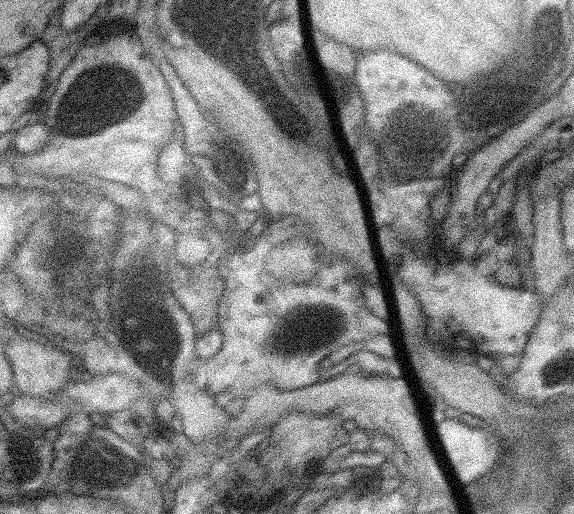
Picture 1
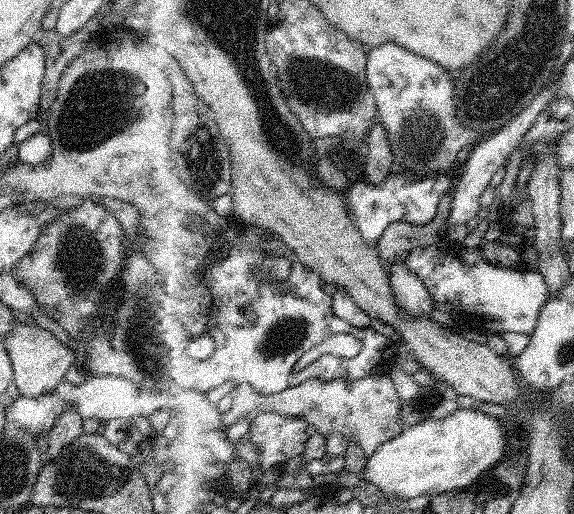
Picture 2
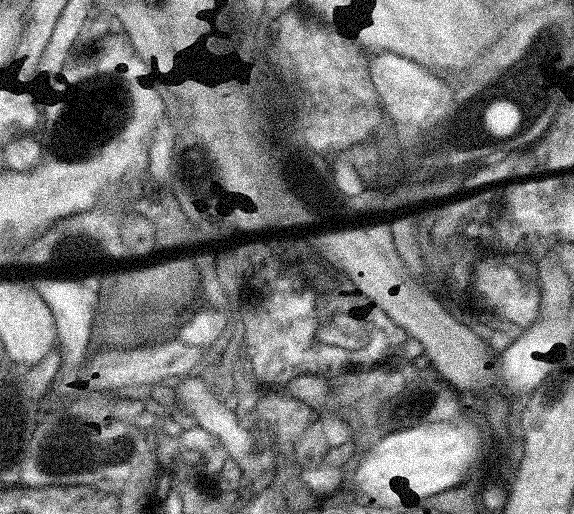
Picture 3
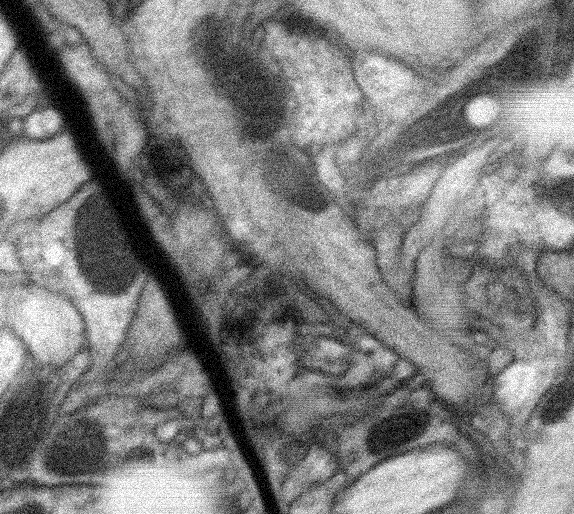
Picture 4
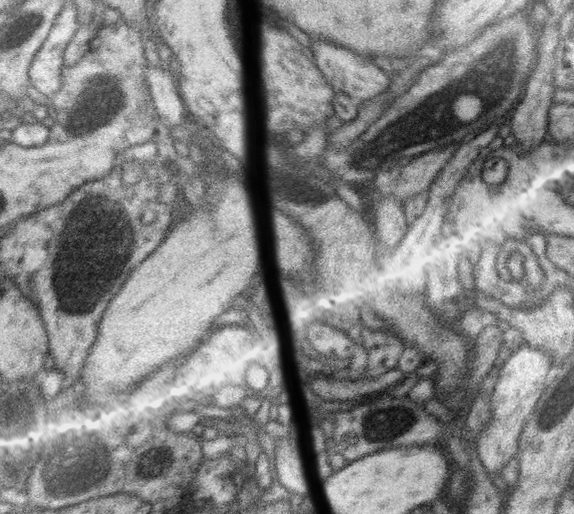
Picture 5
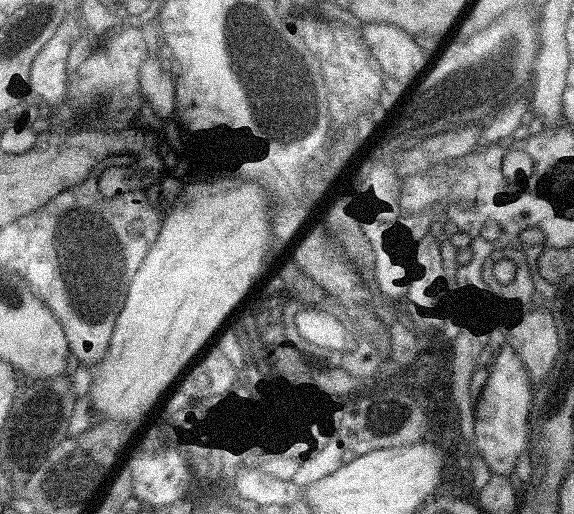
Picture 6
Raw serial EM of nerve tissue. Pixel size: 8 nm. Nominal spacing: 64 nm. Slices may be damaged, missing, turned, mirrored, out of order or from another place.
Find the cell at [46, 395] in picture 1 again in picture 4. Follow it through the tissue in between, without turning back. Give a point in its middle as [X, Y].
[48, 324]

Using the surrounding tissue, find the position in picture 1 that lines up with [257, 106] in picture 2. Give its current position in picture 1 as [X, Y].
[267, 102]

